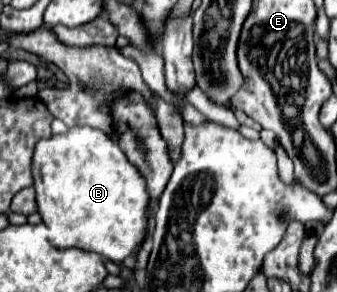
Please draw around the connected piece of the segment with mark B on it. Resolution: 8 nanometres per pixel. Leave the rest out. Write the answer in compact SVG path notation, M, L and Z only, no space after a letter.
M71 127L65 135L53 135L51 139L41 139L37 143L35 155L33 155L33 177L35 177L39 213L43 217L43 223L49 227L51 245L55 245L59 249L77 247L77 249L83 249L83 251L99 253L99 255L103 255L105 259L109 259L113 263L123 263L129 255L135 255L141 249L141 245L143 245L143 241L145 241L145 237L149 233L149 215L147 215L147 211L149 211L149 199L151 197L147 197L147 183L143 181L143 175L139 175L139 169L127 161L121 147L111 137L107 137L103 131L91 129L91 127Z

